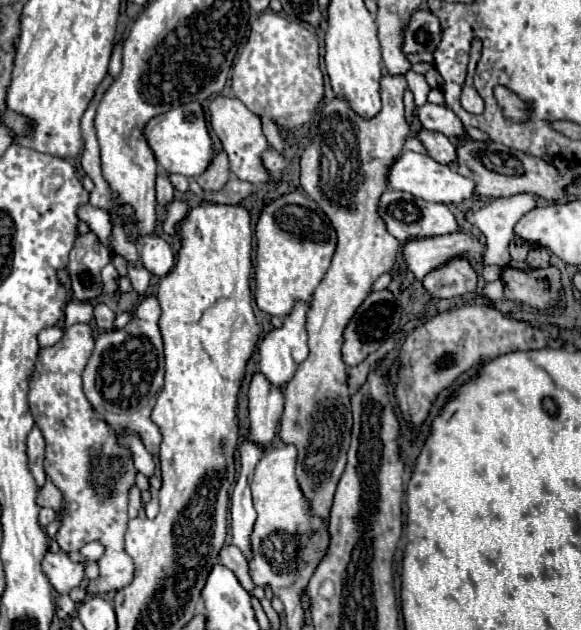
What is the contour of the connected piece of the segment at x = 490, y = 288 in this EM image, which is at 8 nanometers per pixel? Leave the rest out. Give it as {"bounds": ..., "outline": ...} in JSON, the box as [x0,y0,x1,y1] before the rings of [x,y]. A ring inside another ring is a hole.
{"bounds":[482,281,504,301],"outline":[[[492,281],[492,283],[486,283],[484,285],[484,289],[482,289],[482,295],[486,297],[486,299],[494,299],[494,301],[500,301],[502,297],[504,297],[504,287],[502,287],[502,283],[500,281]]]}

